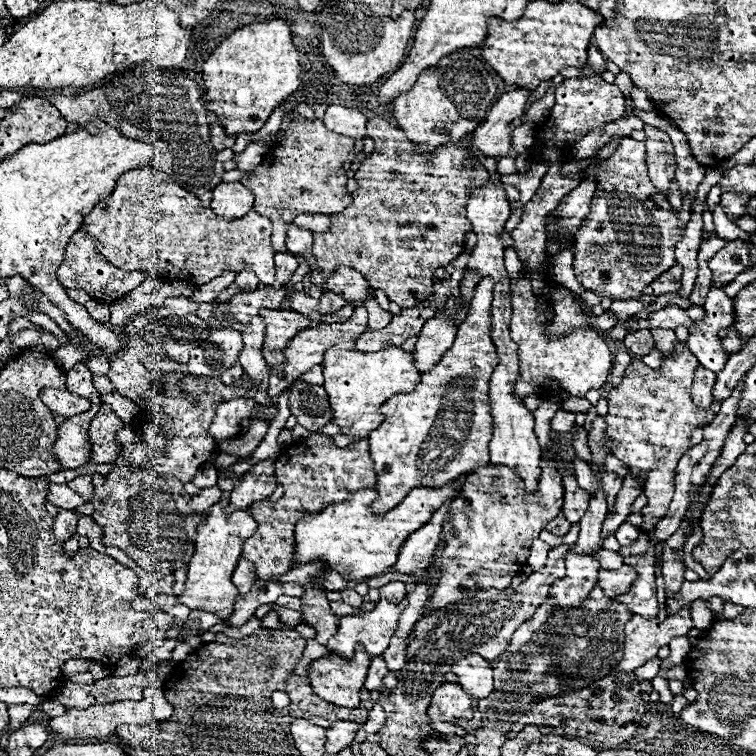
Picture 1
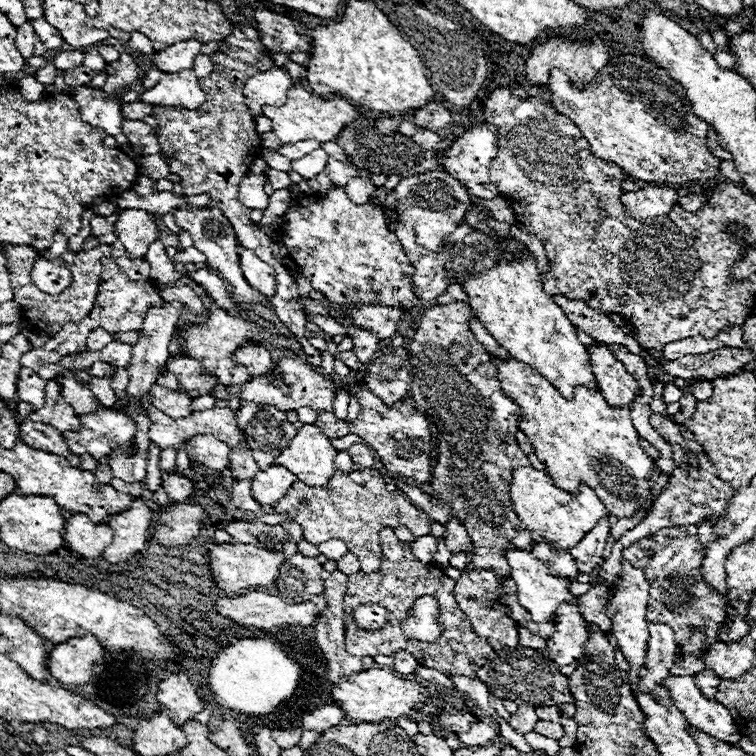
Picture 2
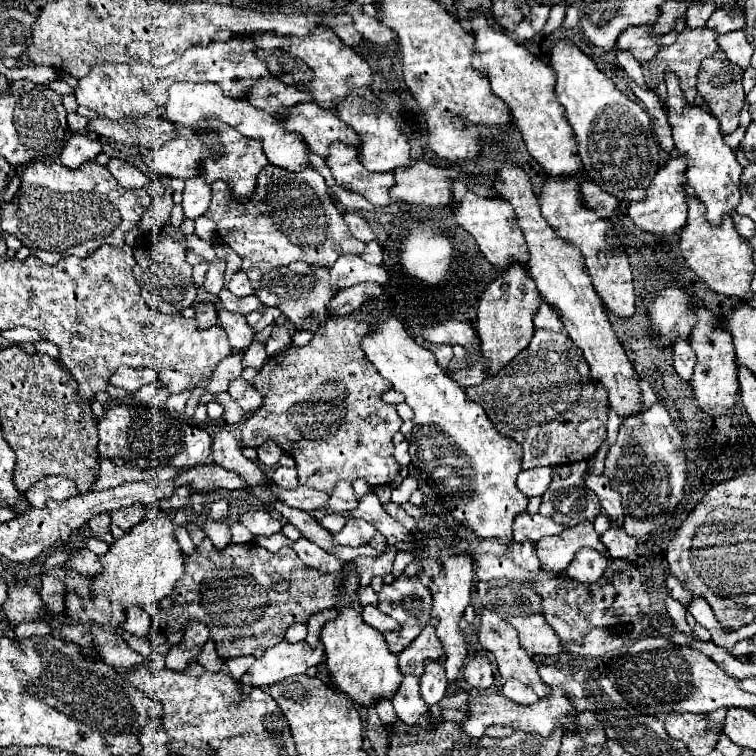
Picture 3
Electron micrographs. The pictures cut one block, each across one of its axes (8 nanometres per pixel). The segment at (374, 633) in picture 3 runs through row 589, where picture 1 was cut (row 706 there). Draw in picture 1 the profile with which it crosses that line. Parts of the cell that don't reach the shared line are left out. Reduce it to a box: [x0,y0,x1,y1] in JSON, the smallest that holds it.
[308,648,370,708]

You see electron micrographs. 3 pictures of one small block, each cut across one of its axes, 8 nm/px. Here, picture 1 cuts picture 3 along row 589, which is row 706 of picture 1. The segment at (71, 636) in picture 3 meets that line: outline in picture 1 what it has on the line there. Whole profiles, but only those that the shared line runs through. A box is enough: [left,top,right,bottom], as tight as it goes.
[48,680,174,738]

